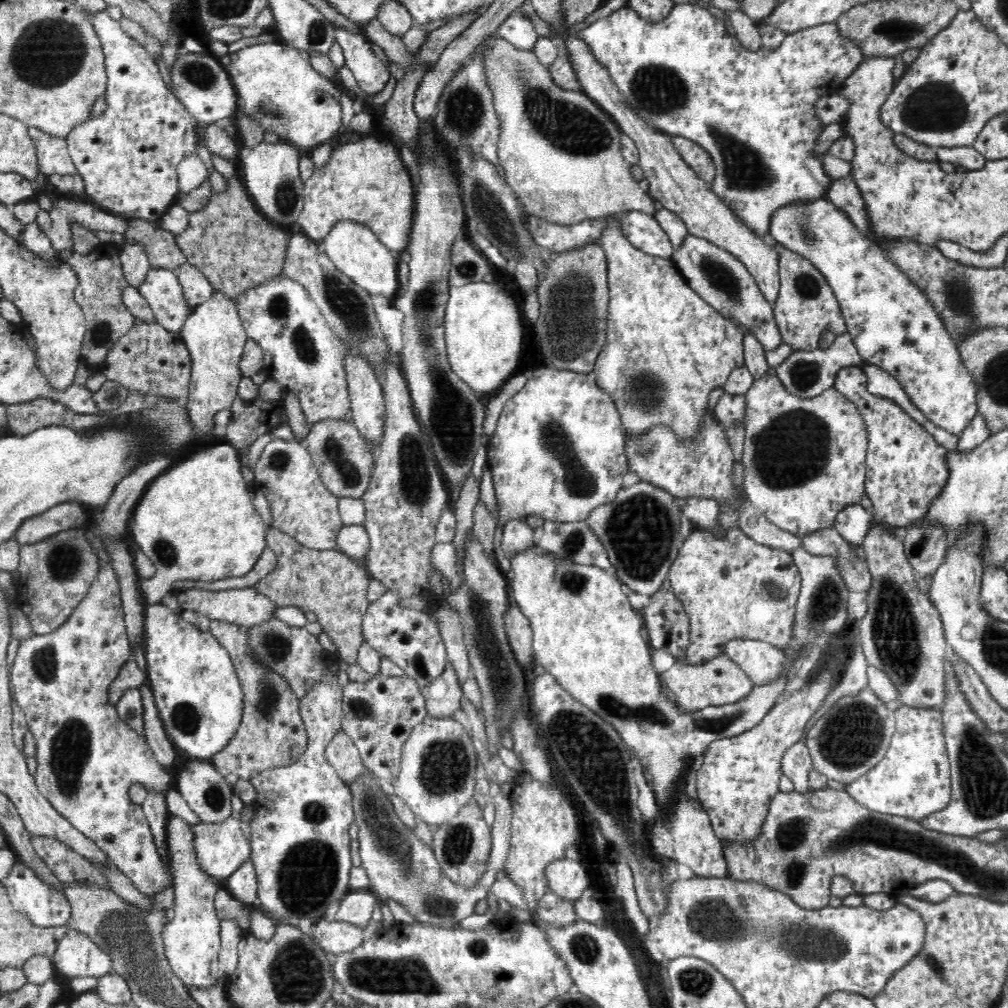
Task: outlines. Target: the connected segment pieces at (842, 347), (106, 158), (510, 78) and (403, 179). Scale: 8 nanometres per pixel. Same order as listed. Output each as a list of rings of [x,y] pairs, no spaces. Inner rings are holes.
[[[847,332],[840,334],[827,349],[794,351],[776,369],[776,377],[792,395],[798,398],[812,398],[833,387],[837,372],[851,366],[863,366],[864,360],[858,354],[855,344]]]
[[[106,10],[89,15],[99,36],[105,56],[107,87],[104,91],[105,109],[102,114],[75,124],[67,134],[67,151],[77,174],[84,179],[84,190],[100,210],[124,219],[142,218],[159,223],[163,214],[179,201],[177,168],[184,158],[194,153],[198,145],[197,122],[185,106],[166,87],[156,60],[112,19]]]
[[[493,34],[480,44],[476,51],[486,47],[484,54],[484,69],[486,69],[486,81],[494,93],[494,108],[498,121],[500,121],[500,138],[498,138],[498,159],[501,164],[501,175],[512,188],[514,195],[520,202],[524,214],[527,217],[537,216],[543,218],[546,223],[558,225],[572,225],[593,218],[606,217],[608,214],[625,213],[629,210],[637,210],[649,215],[653,215],[657,210],[654,206],[655,201],[640,189],[639,182],[631,174],[632,165],[624,159],[621,153],[622,132],[613,121],[613,119],[589,96],[586,96],[581,90],[564,90],[557,84],[554,84],[548,68],[542,66],[538,57],[533,51],[518,50],[512,44],[506,42],[503,38],[495,38]]]
[[[371,133],[357,142],[347,142],[339,149],[334,149],[326,165],[316,169],[312,177],[305,181],[303,198],[303,209],[295,229],[312,241],[322,241],[341,221],[352,221],[366,225],[392,252],[398,254],[409,245],[415,220],[416,195],[411,176],[400,156],[400,149],[385,136],[376,137],[376,134]]]

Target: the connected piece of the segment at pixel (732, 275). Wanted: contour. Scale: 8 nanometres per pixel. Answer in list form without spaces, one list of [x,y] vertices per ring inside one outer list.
[[[686,236],[682,244],[671,254],[686,284],[724,318],[736,322],[744,334],[757,336],[766,351],[780,346],[781,336],[774,320],[773,304],[764,299],[755,278],[743,262],[727,250],[704,238]]]

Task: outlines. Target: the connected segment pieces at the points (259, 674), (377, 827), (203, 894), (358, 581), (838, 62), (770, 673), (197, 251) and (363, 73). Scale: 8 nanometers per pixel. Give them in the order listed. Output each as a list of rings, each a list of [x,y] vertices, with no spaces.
[[[211,619],[210,632],[230,654],[243,690],[243,716],[240,726],[236,730],[234,738],[220,752],[210,757],[211,762],[222,775],[235,774],[246,781],[262,770],[270,770],[272,767],[281,767],[294,762],[307,749],[307,732],[302,717],[300,717],[300,698],[292,692],[284,677],[280,677],[256,661],[256,657],[248,649],[247,631],[240,625]]]
[[[371,771],[366,776],[358,776],[352,784],[350,784],[350,793],[352,808],[355,817],[353,821],[358,825],[359,857],[361,858],[361,866],[367,872],[370,881],[370,889],[376,893],[381,901],[393,898],[411,914],[415,921],[426,924],[427,926],[446,926],[447,928],[456,928],[460,926],[460,920],[474,913],[474,906],[478,900],[486,898],[490,892],[492,885],[496,879],[503,875],[506,864],[506,858],[510,848],[510,826],[512,826],[512,803],[506,796],[500,793],[500,784],[492,783],[490,786],[490,794],[495,804],[495,821],[491,826],[491,847],[485,871],[477,880],[473,887],[464,887],[462,883],[456,883],[448,875],[440,872],[438,862],[436,860],[433,848],[430,844],[422,842],[414,833],[413,829],[407,827],[396,814],[392,801],[388,798],[384,790],[384,784]]]
[[[171,815],[166,824],[166,844],[175,899],[172,920],[164,926],[162,936],[165,955],[173,973],[188,987],[210,988],[222,978],[218,960],[222,921],[217,916],[214,899],[217,890],[224,887],[224,880],[209,876],[201,869],[194,850],[191,826],[186,819]]]
[[[276,528],[268,530],[265,541],[267,547],[276,553],[277,565],[253,587],[278,607],[296,606],[303,612],[316,614],[323,632],[328,634],[338,649],[336,659],[343,665],[356,663],[358,652],[364,643],[361,633],[362,619],[371,605],[366,597],[371,580],[367,571],[336,548],[308,548]]]
[[[692,3],[675,4],[666,18],[658,22],[650,22],[640,17],[631,7],[625,5],[612,12],[606,17],[596,20],[590,26],[579,31],[578,37],[588,43],[590,51],[594,53],[596,61],[606,67],[614,84],[620,89],[620,94],[624,96],[625,103],[630,109],[636,111],[648,126],[666,134],[683,136],[698,143],[704,150],[708,151],[711,160],[715,164],[715,178],[709,184],[711,190],[720,198],[732,213],[744,222],[748,228],[756,232],[759,236],[765,236],[770,232],[770,222],[772,213],[776,210],[792,206],[794,202],[812,202],[812,200],[826,199],[827,188],[832,184],[830,175],[826,175],[824,164],[822,164],[822,154],[813,153],[814,145],[818,140],[818,135],[822,130],[822,124],[816,116],[814,103],[824,95],[832,95],[840,90],[844,79],[852,74],[852,71],[864,60],[863,52],[849,39],[839,35],[835,23],[820,23],[816,26],[799,30],[795,33],[787,33],[786,38],[780,46],[774,50],[760,48],[752,51],[744,48],[740,41],[726,31],[726,24],[723,20],[716,18],[708,10]]]
[[[756,640],[729,641],[723,653],[742,668],[755,686],[775,682],[787,664],[784,649]]]
[[[235,175],[227,183],[226,192],[214,192],[210,198],[211,202],[208,202],[205,208],[190,213],[188,229],[176,235],[176,243],[185,254],[186,262],[204,273],[216,292],[223,293],[228,299],[236,301],[245,292],[244,290],[256,288],[262,282],[283,274],[290,231],[270,224],[258,211],[246,191],[242,178]]]
[[[335,27],[335,41],[340,44],[345,64],[353,72],[359,88],[368,96],[380,92],[392,73],[369,51],[367,39],[344,27]]]

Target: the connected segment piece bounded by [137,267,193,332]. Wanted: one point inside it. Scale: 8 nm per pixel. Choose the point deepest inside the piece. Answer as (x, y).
(161, 288)

